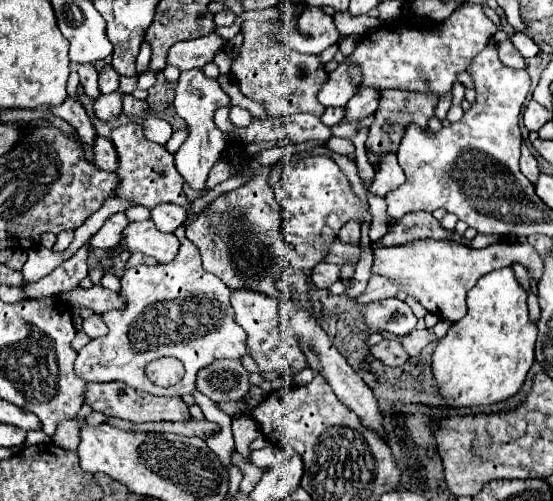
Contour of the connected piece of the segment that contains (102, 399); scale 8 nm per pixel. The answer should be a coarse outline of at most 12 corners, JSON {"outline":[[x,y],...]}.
{"outline":[[125,382],[87,384],[83,404],[139,422],[191,420],[179,396]]}

